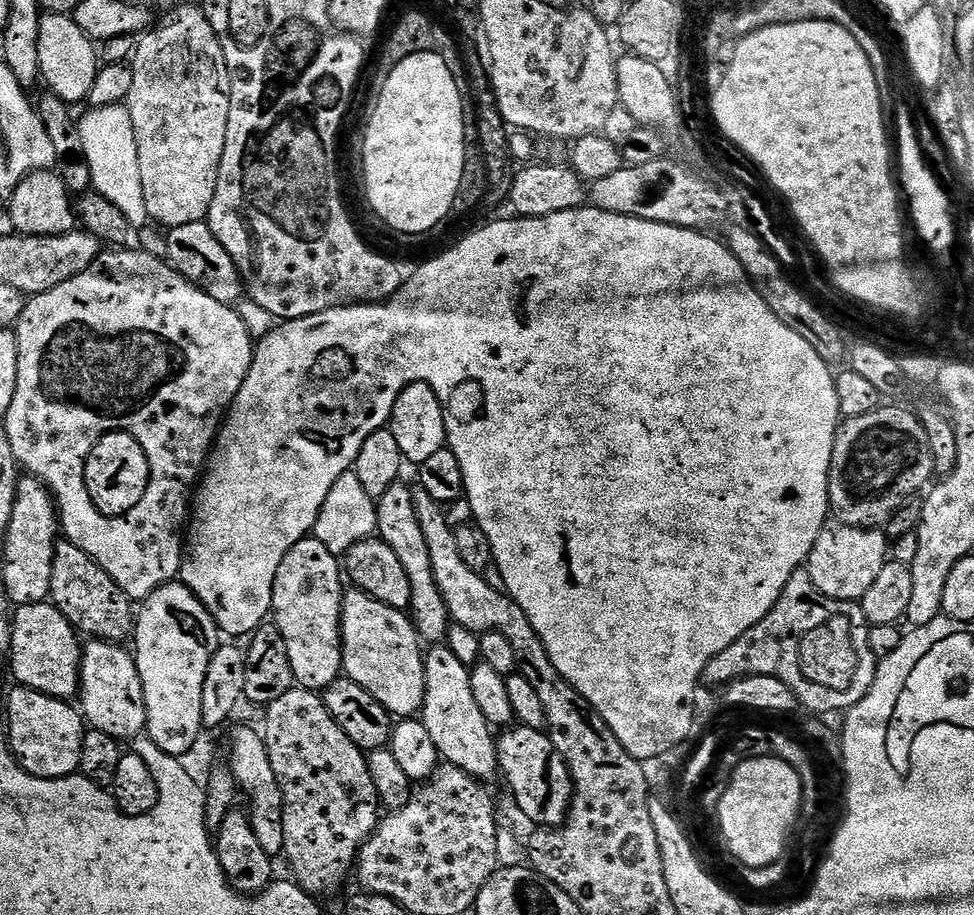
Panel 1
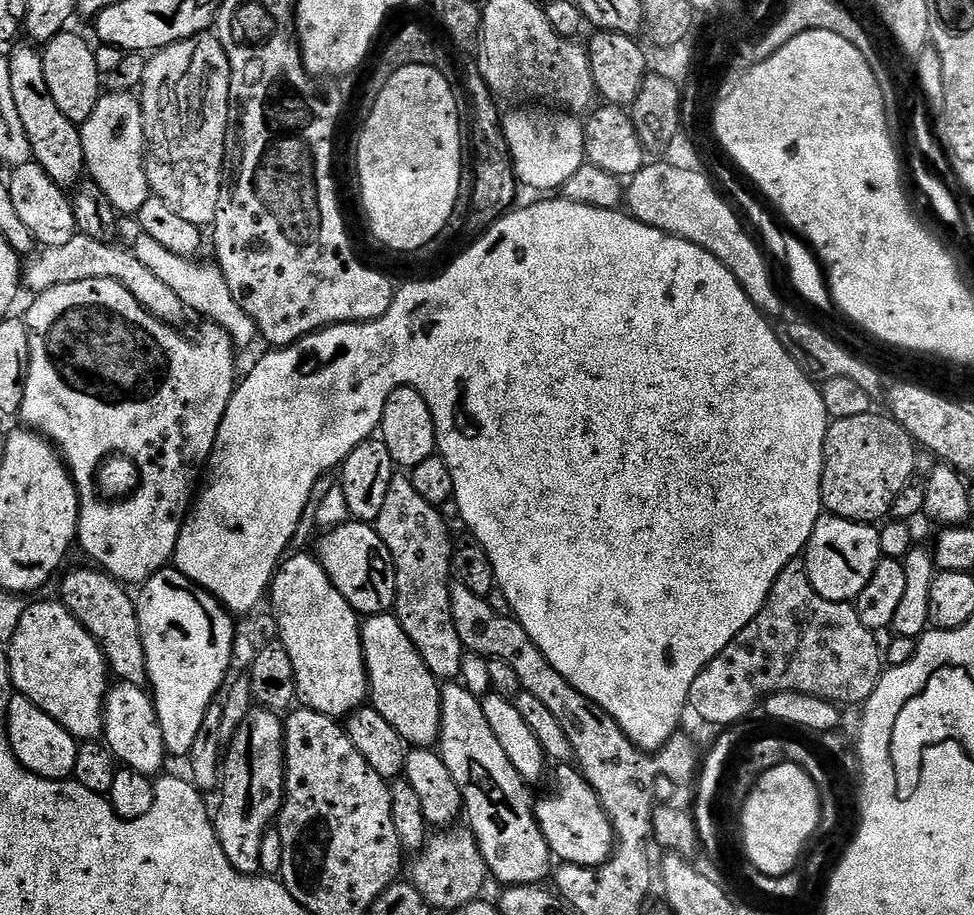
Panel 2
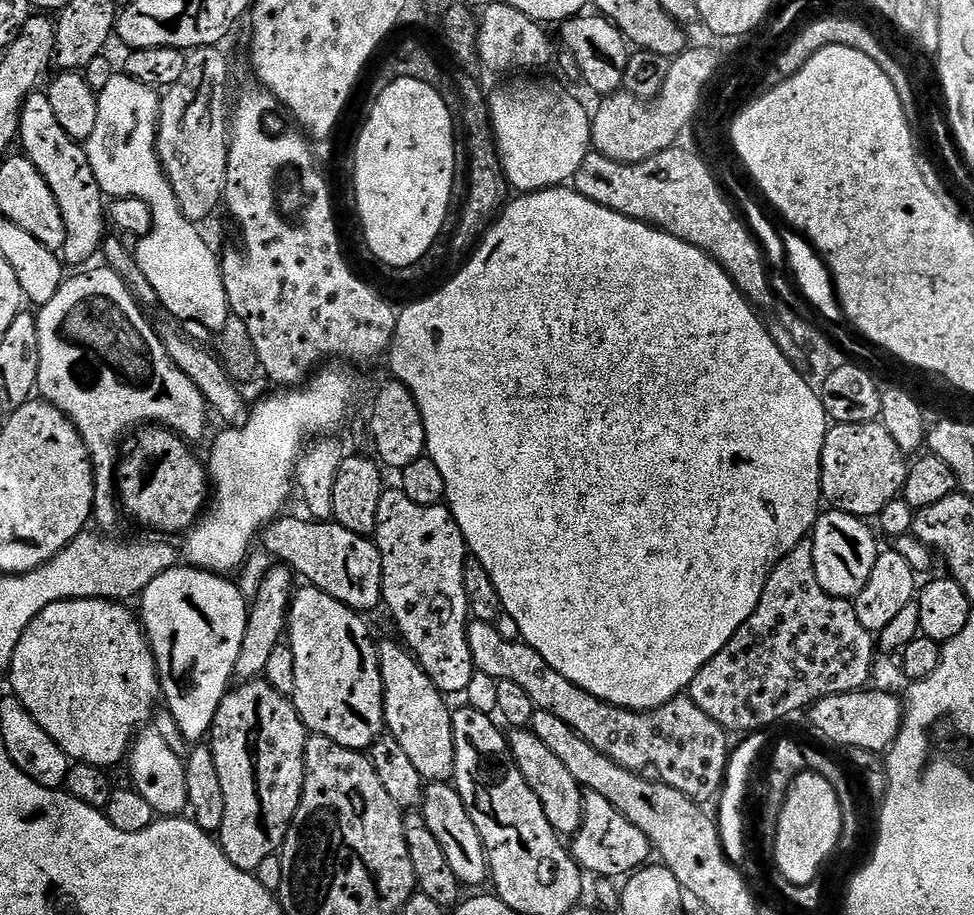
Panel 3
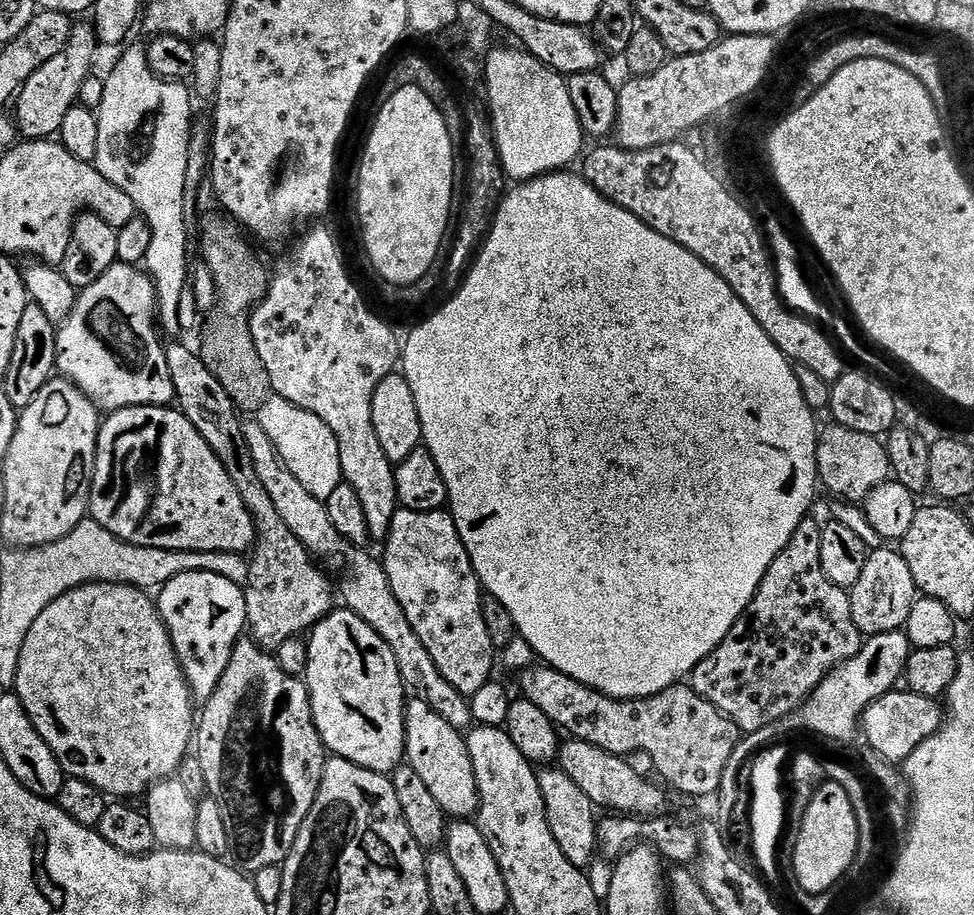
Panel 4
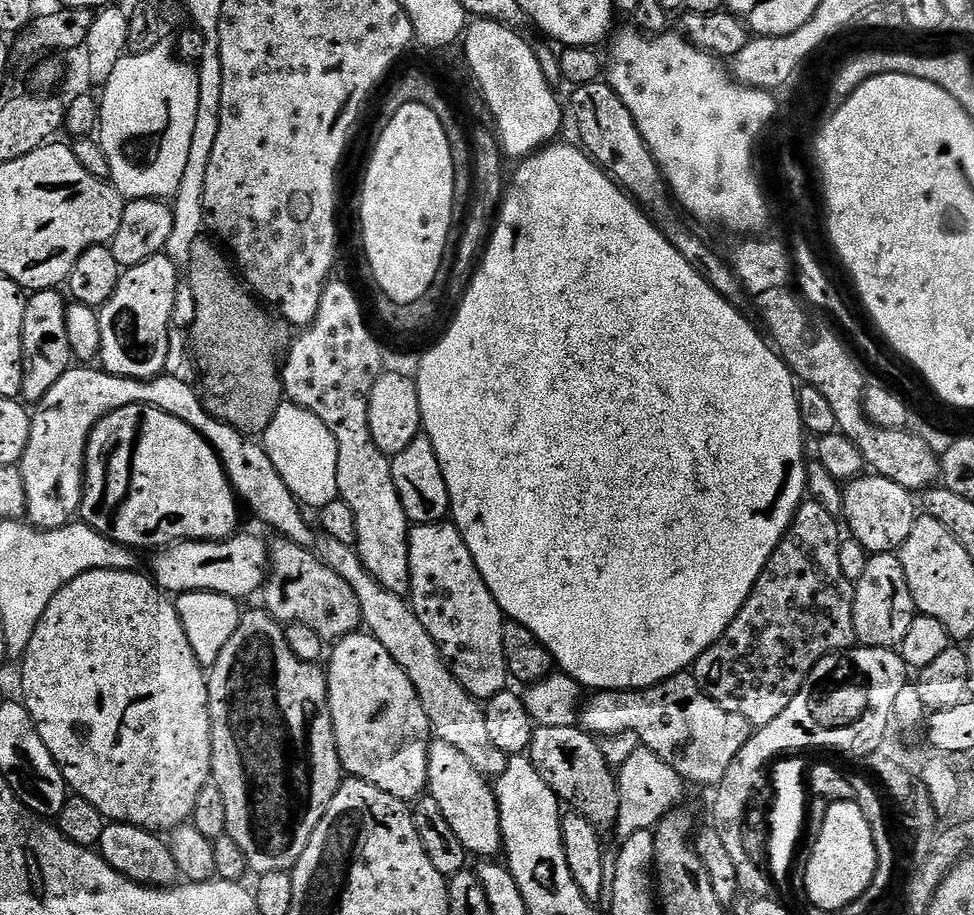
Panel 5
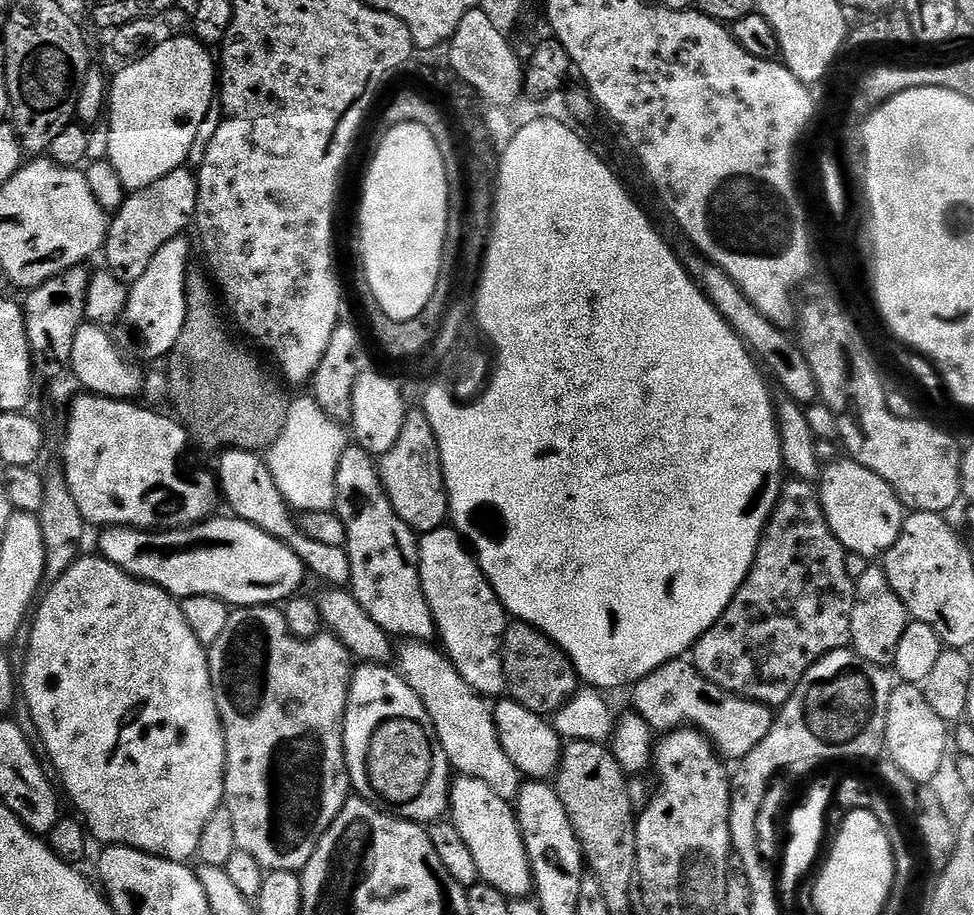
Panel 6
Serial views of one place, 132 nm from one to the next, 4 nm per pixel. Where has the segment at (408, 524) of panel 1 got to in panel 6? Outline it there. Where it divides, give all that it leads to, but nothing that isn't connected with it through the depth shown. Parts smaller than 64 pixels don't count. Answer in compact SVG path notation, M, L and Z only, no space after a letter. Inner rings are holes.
M445 526L425 532L418 543L422 590L436 619L438 640L443 651L477 694L485 698L503 697L508 691L504 659L500 653L504 644L506 613L498 594L494 594L475 555L466 547L455 527Z

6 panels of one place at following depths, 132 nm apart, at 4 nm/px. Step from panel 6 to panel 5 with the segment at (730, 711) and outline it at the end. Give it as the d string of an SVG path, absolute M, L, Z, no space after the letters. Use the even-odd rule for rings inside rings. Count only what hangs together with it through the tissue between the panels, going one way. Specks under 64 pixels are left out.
M687 671L649 688L596 690L589 696L592 697L583 701L578 713L579 727L597 738L634 730L643 747L662 758L692 786L720 784L722 778L726 778L730 762L734 762L738 750L746 746L754 731L746 718L722 710L722 706L709 698Z

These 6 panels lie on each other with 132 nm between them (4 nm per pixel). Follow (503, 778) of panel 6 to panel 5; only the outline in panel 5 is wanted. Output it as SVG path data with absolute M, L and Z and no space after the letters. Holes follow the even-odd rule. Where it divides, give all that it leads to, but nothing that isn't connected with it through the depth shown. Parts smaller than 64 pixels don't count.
M331 538L319 541L318 555L334 574L342 574L346 582L350 582L350 590L360 603L360 618L369 636L378 638L382 646L406 670L406 678L414 690L418 690L418 698L422 702L422 710L426 710L426 718L430 722L435 739L450 742L474 765L483 776L495 778L501 776L508 765L507 752L498 750L490 738L486 727L486 718L481 701L475 700L463 686L456 681L448 664L440 657L438 646L430 634L426 634L426 626L418 622L418 614L414 614L411 603L403 595L386 590L362 566L355 547L346 542L338 542Z

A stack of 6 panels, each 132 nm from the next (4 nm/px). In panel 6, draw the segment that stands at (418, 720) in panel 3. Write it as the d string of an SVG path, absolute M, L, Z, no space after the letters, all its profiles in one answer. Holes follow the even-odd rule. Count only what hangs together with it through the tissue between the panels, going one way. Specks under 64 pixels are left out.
M463 774L457 775L452 781L452 792L448 796L450 819L454 826L458 826L458 834L462 834L470 854L474 854L474 866L483 883L489 884L502 895L509 898L528 898L533 895L532 867L528 861L528 851L524 845L524 834L520 831L520 824L516 820L516 809L509 801L498 798L486 782Z

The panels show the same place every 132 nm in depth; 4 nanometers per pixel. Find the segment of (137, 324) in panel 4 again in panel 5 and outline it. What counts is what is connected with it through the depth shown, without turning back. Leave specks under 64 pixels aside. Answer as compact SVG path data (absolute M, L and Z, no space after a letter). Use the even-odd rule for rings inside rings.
M166 254L142 262L133 268L123 269L120 281L110 294L110 300L98 311L100 321L99 367L110 374L126 378L151 380L165 371L168 364L168 332L172 328L174 298L182 276L178 266Z

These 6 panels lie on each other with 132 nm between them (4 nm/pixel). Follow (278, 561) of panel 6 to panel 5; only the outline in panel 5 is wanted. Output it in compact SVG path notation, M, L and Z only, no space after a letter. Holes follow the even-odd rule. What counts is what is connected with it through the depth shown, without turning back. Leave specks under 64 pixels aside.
M233 534L227 540L181 540L179 544L169 544L159 549L152 560L150 575L156 581L157 588L168 594L182 592L217 592L223 596L241 598L251 592L259 593L264 587L268 574L268 549L265 541L256 536L240 536Z

